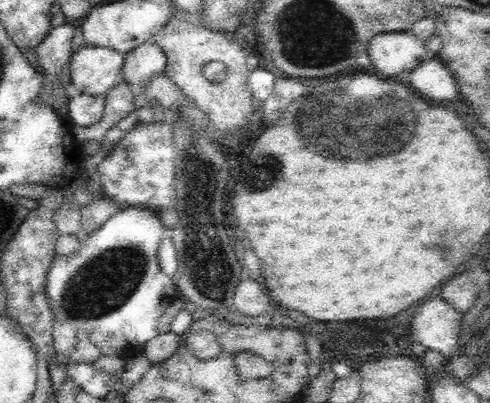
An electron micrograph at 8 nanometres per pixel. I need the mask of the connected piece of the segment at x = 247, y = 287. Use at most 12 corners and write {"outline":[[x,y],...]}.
{"outline":[[241,280],[234,307],[247,316],[271,314],[269,296],[255,280]]}

